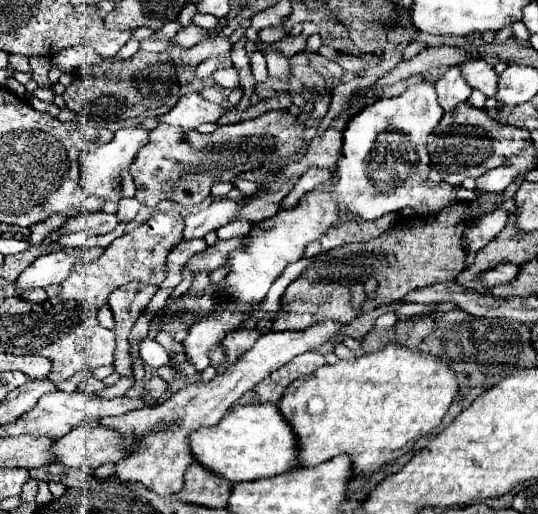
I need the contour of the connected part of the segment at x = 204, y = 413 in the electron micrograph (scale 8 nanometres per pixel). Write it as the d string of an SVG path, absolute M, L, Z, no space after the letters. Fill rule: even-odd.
M320 320L306 330L266 332L256 340L256 344L236 364L232 364L226 372L218 374L208 384L192 384L188 388L182 388L152 408L140 408L140 410L122 414L122 416L102 418L100 424L104 428L114 428L122 436L124 450L128 452L128 456L116 464L114 478L118 478L122 484L146 486L160 496L176 494L178 490L182 490L182 484L184 484L182 476L186 468L194 462L194 458L190 456L190 448L186 448L186 436L202 426L218 424L218 420L246 390L252 390L260 380L270 376L280 366L288 364L294 356L316 350L324 342L336 336L342 336L344 326L346 324L342 322ZM172 400L182 400L182 402L172 406L168 404ZM136 432L148 432L148 434L142 434L136 438Z

